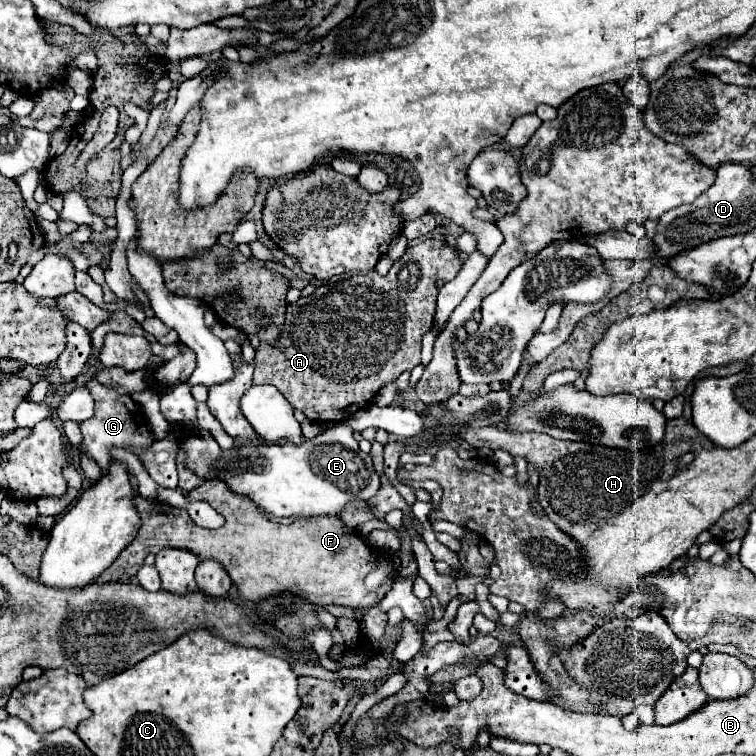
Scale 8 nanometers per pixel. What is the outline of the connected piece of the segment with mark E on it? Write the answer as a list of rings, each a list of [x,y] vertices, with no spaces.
[[[335,424],[329,426],[323,434],[315,436],[313,440],[305,440],[305,444],[243,444],[235,446],[229,452],[221,452],[213,436],[205,430],[199,430],[197,434],[189,436],[185,440],[185,450],[187,450],[187,462],[193,472],[199,476],[209,476],[209,478],[221,478],[233,488],[233,492],[241,492],[249,496],[259,508],[269,516],[273,522],[281,524],[291,524],[299,518],[311,518],[311,516],[333,516],[339,518],[347,502],[353,500],[369,500],[377,494],[379,490],[379,474],[373,468],[371,456],[361,452],[357,446],[357,440],[353,438],[353,430],[347,424]]]

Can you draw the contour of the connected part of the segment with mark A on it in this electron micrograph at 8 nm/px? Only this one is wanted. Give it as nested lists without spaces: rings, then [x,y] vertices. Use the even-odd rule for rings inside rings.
[[[425,238],[409,246],[385,276],[373,270],[349,280],[323,284],[311,296],[287,304],[279,346],[273,348],[261,342],[255,354],[253,384],[275,386],[295,410],[301,410],[313,422],[347,420],[357,408],[367,406],[389,380],[399,378],[403,370],[413,370],[421,362],[421,336],[433,326],[437,280],[453,280],[461,264],[461,254],[447,242]]]

